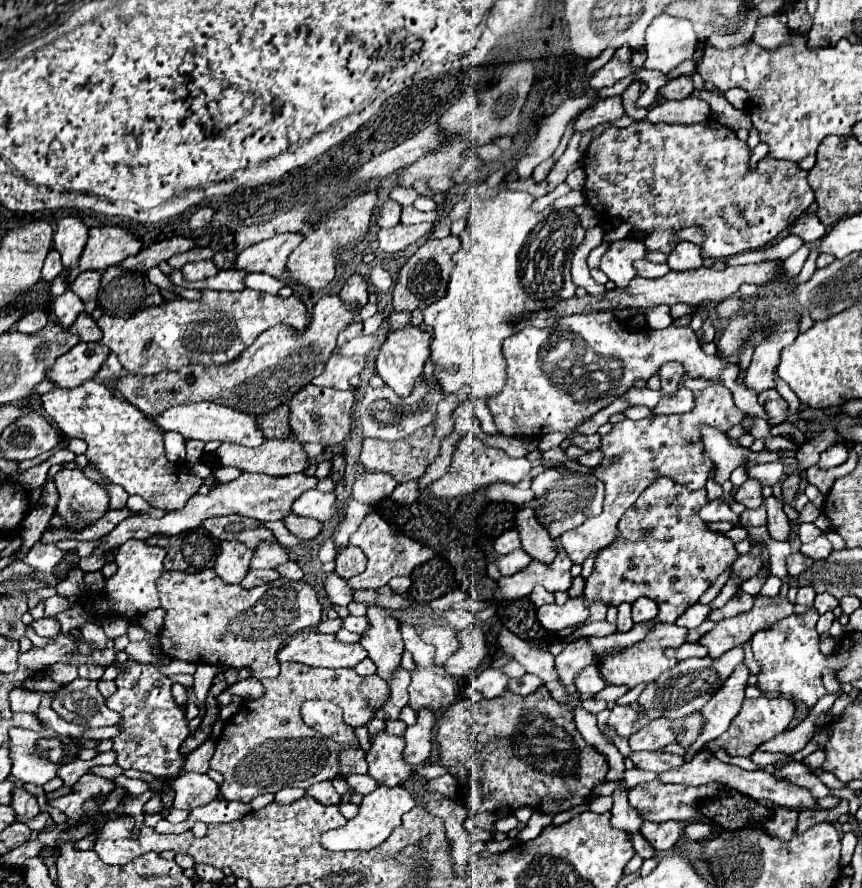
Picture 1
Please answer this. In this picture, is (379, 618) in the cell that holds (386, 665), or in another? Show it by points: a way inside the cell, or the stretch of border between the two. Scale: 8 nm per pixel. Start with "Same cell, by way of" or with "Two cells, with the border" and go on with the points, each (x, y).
Same cell, by way of (385, 642)

